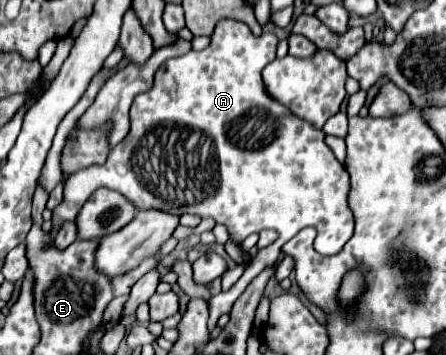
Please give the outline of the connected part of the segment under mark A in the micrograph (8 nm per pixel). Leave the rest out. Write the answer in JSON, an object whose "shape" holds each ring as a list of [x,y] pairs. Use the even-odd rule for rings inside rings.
{"shape":[[[223,19],[217,23],[207,49],[189,51],[181,57],[165,61],[155,73],[153,87],[145,93],[135,95],[131,105],[131,131],[115,149],[111,149],[107,163],[73,173],[65,181],[65,199],[55,209],[55,225],[51,237],[55,237],[55,231],[63,221],[75,221],[89,195],[103,185],[107,189],[119,191],[139,209],[153,207],[175,215],[197,213],[203,219],[213,217],[217,223],[223,223],[227,227],[235,241],[243,241],[247,235],[259,233],[263,229],[275,229],[279,233],[277,241],[267,245],[267,249],[259,249],[255,261],[251,261],[239,281],[229,291],[221,291],[209,301],[211,331],[215,329],[217,319],[223,313],[231,311],[233,303],[251,283],[251,279],[259,275],[267,265],[275,263],[279,259],[283,243],[297,235],[303,227],[317,229],[317,251],[321,255],[339,253],[353,233],[353,217],[347,205],[349,177],[345,167],[339,165],[333,151],[325,143],[323,131],[311,129],[311,125],[299,121],[299,117],[295,117],[289,109],[283,109],[283,105],[267,97],[261,81],[261,71],[267,61],[275,59],[275,49],[275,35],[263,33],[255,37],[251,29],[241,21]]]}

